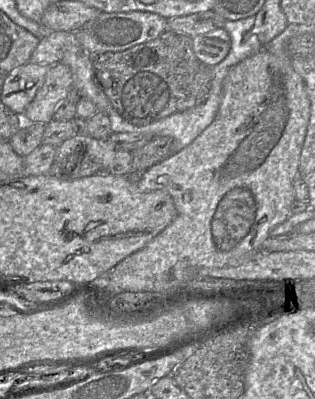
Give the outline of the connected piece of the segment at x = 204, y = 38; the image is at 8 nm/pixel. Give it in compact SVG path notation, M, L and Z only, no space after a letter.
M223 28L193 38L195 55L200 61L211 67L220 63L228 55L230 48L230 36Z

